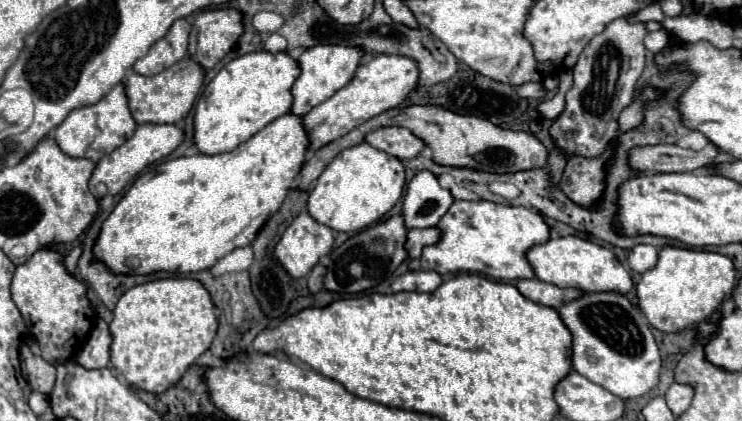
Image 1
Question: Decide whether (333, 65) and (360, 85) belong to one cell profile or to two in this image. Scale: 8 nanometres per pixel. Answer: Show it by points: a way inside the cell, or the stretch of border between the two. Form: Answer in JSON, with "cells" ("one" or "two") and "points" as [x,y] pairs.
{"cells":"two","points":[[307,114],[315,106],[319,106],[319,104],[331,98],[335,92],[345,88],[353,80],[354,73],[357,72],[357,68],[364,61]]}

